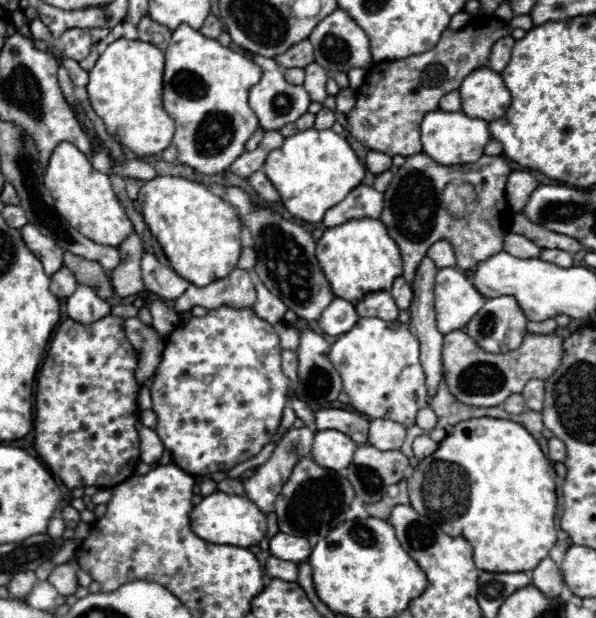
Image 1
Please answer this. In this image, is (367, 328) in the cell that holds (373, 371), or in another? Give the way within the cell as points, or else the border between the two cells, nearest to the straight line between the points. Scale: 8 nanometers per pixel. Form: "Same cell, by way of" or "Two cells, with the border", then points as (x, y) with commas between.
Same cell, by way of (380, 358), (369, 341)

